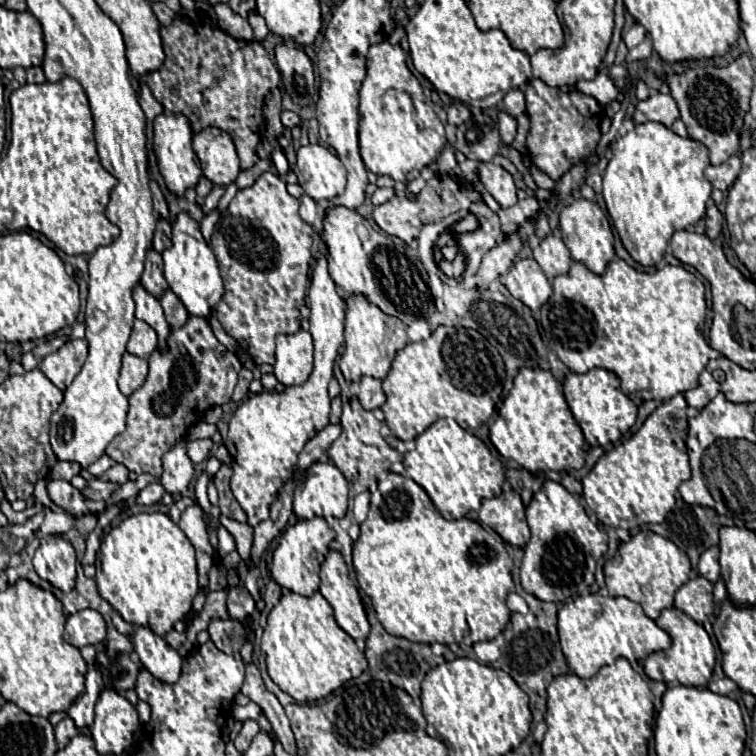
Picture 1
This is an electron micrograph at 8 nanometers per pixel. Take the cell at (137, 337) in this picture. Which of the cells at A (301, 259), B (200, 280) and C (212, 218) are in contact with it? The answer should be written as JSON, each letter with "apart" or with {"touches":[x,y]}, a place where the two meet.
{"A":"apart","B":"apart","C":"apart"}

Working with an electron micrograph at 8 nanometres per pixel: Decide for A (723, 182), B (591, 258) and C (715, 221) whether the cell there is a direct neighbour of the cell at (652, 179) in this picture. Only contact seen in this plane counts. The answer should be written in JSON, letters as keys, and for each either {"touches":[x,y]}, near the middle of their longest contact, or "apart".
{"A":{"touches":[707,178]},"B":{"touches":[610,221]},"C":{"touches":[705,209]}}

